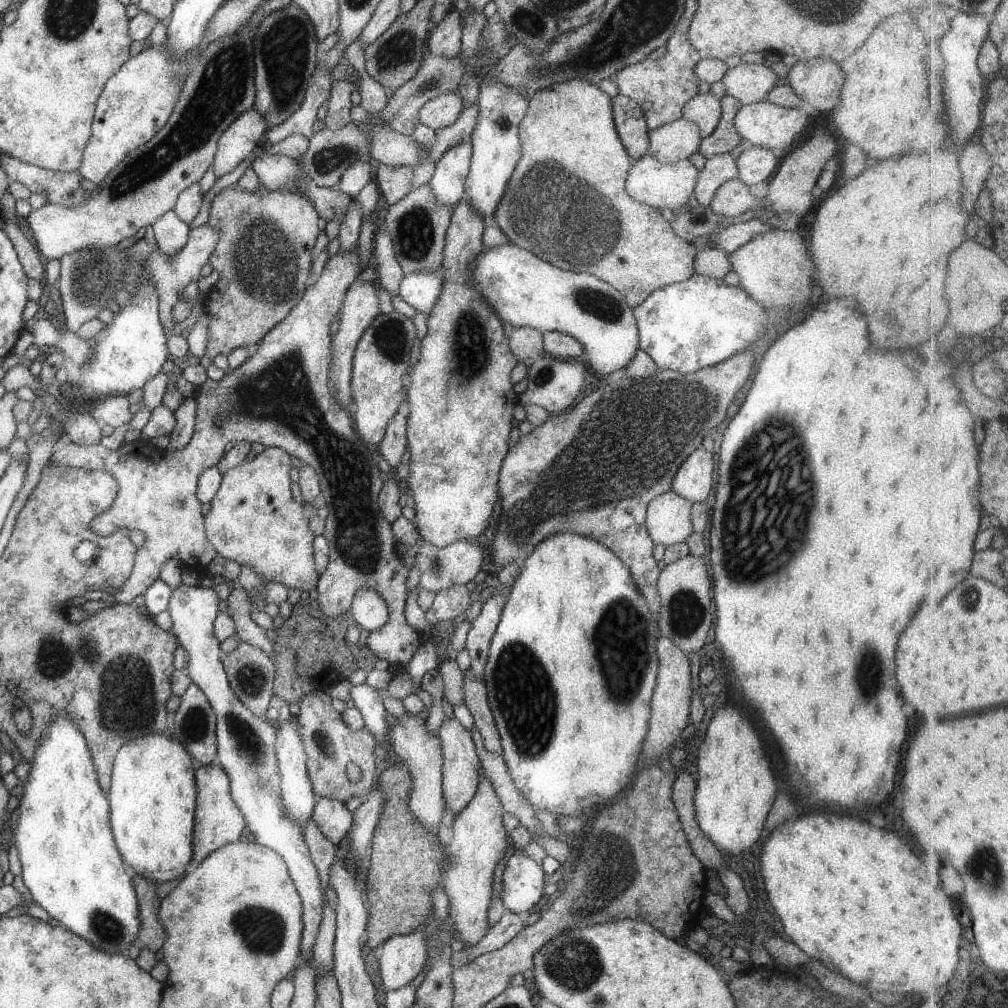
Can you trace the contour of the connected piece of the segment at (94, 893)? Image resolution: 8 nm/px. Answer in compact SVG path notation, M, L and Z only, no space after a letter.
M64 715L54 717L53 724L44 728L38 739L29 774L22 786L24 796L18 804L19 818L15 828L15 846L21 863L24 885L34 904L45 910L69 932L90 942L95 948L121 955L129 945L136 943L140 927L138 902L131 880L135 873L126 865L113 844L109 828L109 805L106 794L100 789L96 770L84 736L71 719Z

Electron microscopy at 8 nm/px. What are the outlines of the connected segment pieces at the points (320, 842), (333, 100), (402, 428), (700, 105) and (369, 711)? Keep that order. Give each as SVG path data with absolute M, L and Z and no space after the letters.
M309 818L302 826L302 833L305 844L307 845L309 856L315 865L322 893L324 894L328 886L328 871L333 864L335 858L336 846L331 844L318 826L314 824L314 820Z
M347 79L332 81L327 114L323 120L326 128L334 131L351 121L350 108L353 104L350 101L350 94L355 90L356 86Z
M398 412L387 423L383 438L377 444L378 451L387 464L396 467L402 460L406 447L406 417Z
M711 92L704 95L696 93L683 105L681 111L681 118L698 126L701 139L715 130L719 117L720 104Z
M365 683L352 686L349 690L354 707L362 716L364 727L373 735L376 743L381 742L389 730L389 724L384 720L386 711L378 693Z

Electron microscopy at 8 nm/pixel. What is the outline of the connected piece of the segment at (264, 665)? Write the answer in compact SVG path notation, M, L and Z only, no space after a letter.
M240 642L236 648L226 654L222 661L229 688L235 696L256 716L264 718L265 710L273 703L272 682L275 676L275 664L261 649L246 642Z

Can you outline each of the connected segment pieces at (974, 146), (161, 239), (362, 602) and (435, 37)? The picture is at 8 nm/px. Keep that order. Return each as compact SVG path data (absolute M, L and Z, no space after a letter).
M973 140L961 152L961 172L965 190L973 190L973 196L979 196L985 188L987 176L991 172L991 158L983 150L981 142Z
M173 209L162 214L153 224L152 230L157 252L161 251L166 255L178 251L185 243L189 232L188 224L185 224Z
M359 589L350 603L351 616L368 632L379 628L388 617L386 602L373 589Z
M455 8L449 9L442 19L433 26L428 39L425 41L426 53L454 57L459 51L461 36L461 13Z

